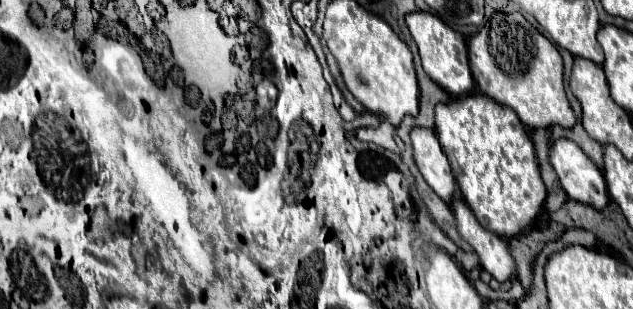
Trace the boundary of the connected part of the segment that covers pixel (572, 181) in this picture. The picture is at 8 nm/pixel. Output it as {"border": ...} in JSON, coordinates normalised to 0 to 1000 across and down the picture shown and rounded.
{"border":[[[882,450],[869,476],[869,534],[900,644],[951,676],[961,657],[961,618],[948,547],[900,450]]]}

